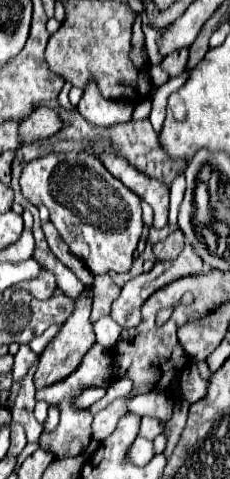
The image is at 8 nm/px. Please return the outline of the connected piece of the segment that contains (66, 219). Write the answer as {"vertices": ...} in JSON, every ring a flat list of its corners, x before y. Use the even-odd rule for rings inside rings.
{"vertices":[[85,151,71,153,49,153,47,157,39,157,31,161,21,173,21,193,33,205,45,205,51,213,51,223,57,227,61,239,69,245,71,253,79,257,93,275,107,271,129,271,133,261,133,251,137,249,137,241,141,237,143,221,141,221,141,203,139,197,129,191,119,179,115,179,99,159]]}

